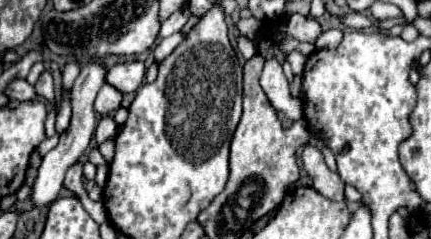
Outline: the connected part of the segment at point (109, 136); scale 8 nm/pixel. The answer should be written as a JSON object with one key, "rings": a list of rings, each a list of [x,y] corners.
{"rings":[[[105,116],[101,118],[99,126],[97,126],[97,132],[95,132],[95,140],[97,144],[103,144],[107,140],[113,140],[115,138],[115,132],[117,132],[117,124],[113,122],[111,116]]]}

